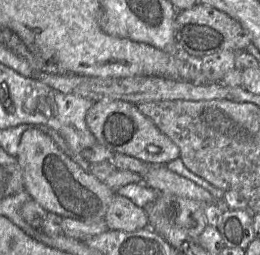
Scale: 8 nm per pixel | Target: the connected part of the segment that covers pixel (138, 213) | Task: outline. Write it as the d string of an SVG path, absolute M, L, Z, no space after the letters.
M116 193L104 220L110 230L134 232L149 226L146 210Z

